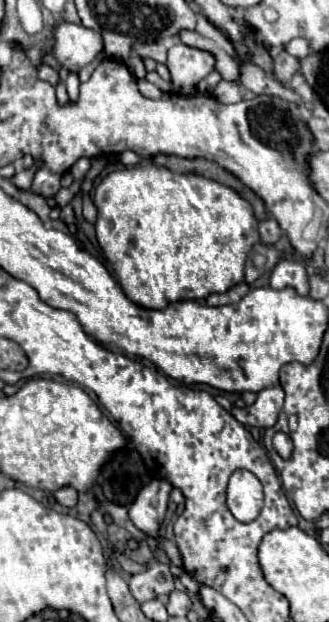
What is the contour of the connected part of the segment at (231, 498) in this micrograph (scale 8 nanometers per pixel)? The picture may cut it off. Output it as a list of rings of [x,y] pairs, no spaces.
[[[245,469],[234,471],[228,481],[226,505],[242,523],[256,519],[264,506],[263,487],[257,477]]]

